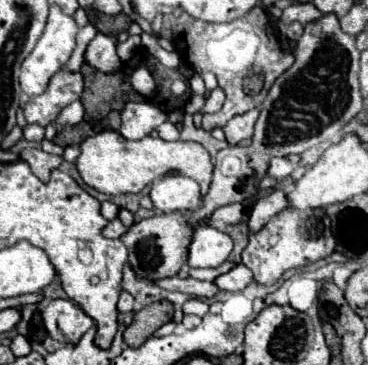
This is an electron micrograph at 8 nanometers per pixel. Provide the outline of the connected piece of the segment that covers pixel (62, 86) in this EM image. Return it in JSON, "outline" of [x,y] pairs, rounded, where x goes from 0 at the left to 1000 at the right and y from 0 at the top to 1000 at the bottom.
{"outline":[[[168,184],[130,227],[130,244],[114,260],[82,266],[82,277],[65,288],[65,321],[76,342],[103,337],[125,348],[130,337],[147,337],[158,310],[190,288],[196,277],[217,271],[228,244],[228,216],[217,195],[185,195]]]}

